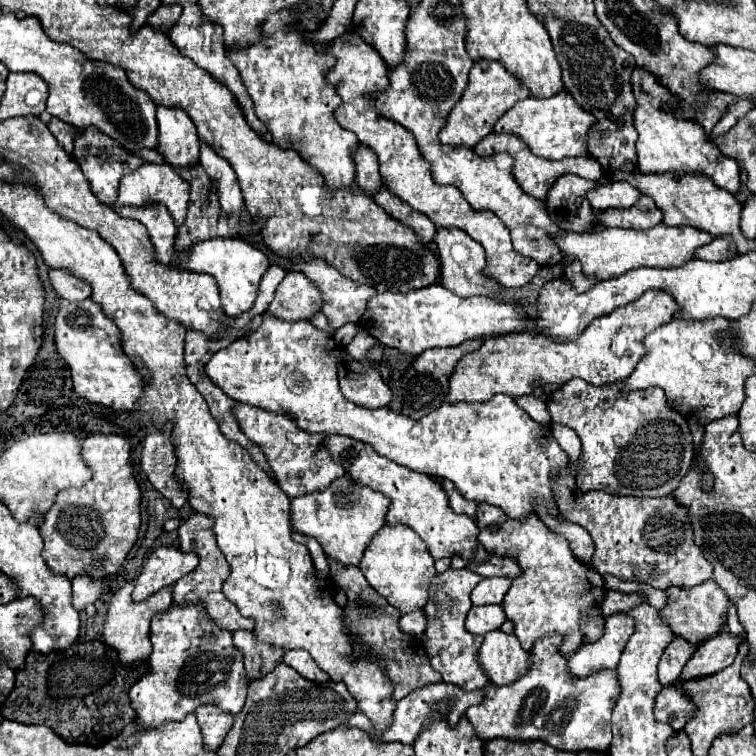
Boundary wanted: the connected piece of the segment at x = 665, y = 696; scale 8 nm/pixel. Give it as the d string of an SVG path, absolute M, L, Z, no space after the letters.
M667 686L659 692L655 702L655 718L673 726L673 730L681 730L687 724L687 716L695 712L695 704L683 696L675 686Z

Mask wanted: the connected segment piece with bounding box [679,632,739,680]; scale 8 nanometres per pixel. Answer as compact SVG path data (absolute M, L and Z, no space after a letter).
M721 632L719 636L707 638L693 658L685 664L679 680L697 680L699 676L709 676L727 668L737 656L737 636Z

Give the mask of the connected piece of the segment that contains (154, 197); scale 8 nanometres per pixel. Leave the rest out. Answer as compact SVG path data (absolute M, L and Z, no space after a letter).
M143 164L133 174L125 176L119 186L117 206L145 206L145 204L165 204L175 218L175 226L179 228L185 220L187 202L189 202L189 184L175 174L175 170L169 164Z

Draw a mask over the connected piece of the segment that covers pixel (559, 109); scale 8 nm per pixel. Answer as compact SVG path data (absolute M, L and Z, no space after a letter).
M563 90L559 92L559 96L553 96L547 100L527 98L523 102L517 102L505 116L499 118L499 124L495 124L495 132L517 134L525 140L525 144L533 150L533 154L547 160L563 160L569 156L589 156L587 132L593 122L595 122L595 116L579 108L579 104L571 100L571 94Z

